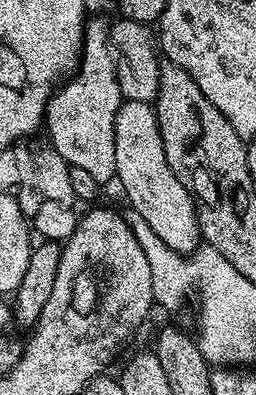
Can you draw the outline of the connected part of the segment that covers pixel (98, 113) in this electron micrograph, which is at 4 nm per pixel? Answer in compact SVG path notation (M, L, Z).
M99 17L92 21L90 18L83 26L83 52L79 55L79 68L56 88L47 105L46 136L57 155L61 155L67 165L89 171L100 183L113 179L117 163L115 115L123 104L125 99L117 83L108 22Z

